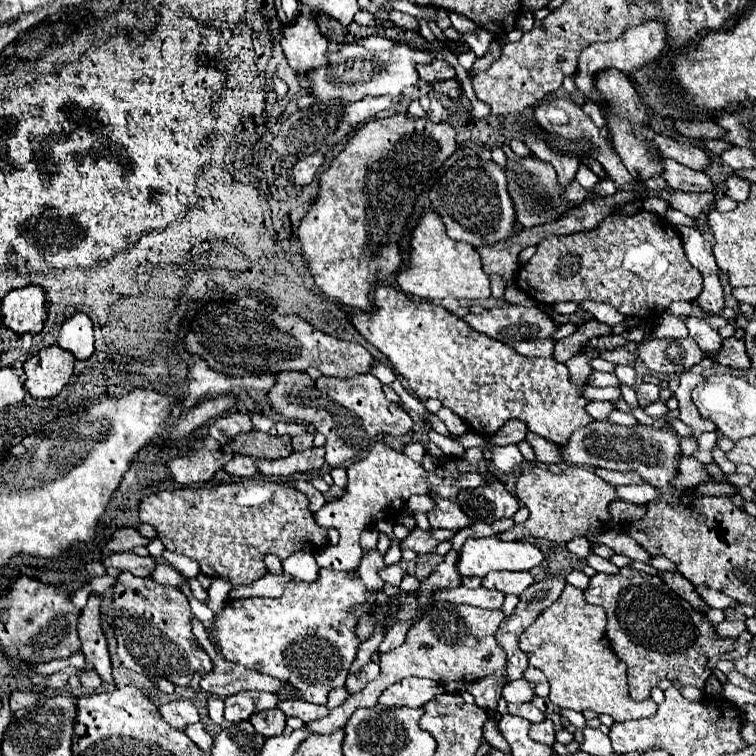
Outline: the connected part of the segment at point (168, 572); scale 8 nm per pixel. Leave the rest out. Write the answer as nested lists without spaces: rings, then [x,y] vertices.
[[[157,565],[155,567],[155,571],[153,571],[153,575],[151,575],[155,581],[159,581],[159,583],[163,583],[163,585],[171,585],[171,587],[183,587],[183,585],[189,585],[189,581],[187,581],[187,577],[183,577],[177,569],[173,569],[173,567],[169,567],[169,565]]]

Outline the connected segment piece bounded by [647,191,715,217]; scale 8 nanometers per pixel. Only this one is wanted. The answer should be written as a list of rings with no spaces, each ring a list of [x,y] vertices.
[[[647,191],[647,195],[659,195],[659,197],[667,199],[673,209],[679,209],[689,217],[699,217],[715,205],[715,195],[713,193],[685,193],[685,191],[655,193],[655,191]]]

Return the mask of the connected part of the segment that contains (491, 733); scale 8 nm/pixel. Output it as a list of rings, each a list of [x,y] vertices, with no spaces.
[[[487,719],[485,729],[483,729],[483,737],[485,737],[495,749],[499,749],[499,751],[503,751],[503,753],[509,753],[509,745],[507,745],[507,741],[501,737],[501,733],[499,733],[499,729],[497,729],[497,725],[495,725],[493,719]]]

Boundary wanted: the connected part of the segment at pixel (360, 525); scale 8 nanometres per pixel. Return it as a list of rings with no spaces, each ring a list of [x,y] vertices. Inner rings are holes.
[[[375,443],[365,459],[351,463],[347,467],[347,475],[349,475],[347,493],[337,501],[325,503],[315,513],[315,519],[319,525],[335,527],[341,533],[341,541],[335,547],[325,547],[321,553],[315,555],[319,567],[333,569],[333,571],[355,569],[361,561],[361,547],[359,547],[361,531],[371,523],[377,523],[381,519],[391,519],[391,513],[401,511],[411,495],[433,491],[439,497],[455,499],[461,489],[475,489],[481,485],[489,485],[489,481],[497,479],[493,467],[491,467],[491,461],[487,461],[483,457],[483,451],[479,447],[467,449],[463,453],[463,457],[459,457],[459,459],[453,459],[453,457],[449,457],[447,461],[441,459],[441,461],[437,461],[435,471],[425,471],[421,463],[415,463],[411,457],[387,447],[385,443]],[[461,461],[477,467],[479,471],[461,473],[457,467]]]

